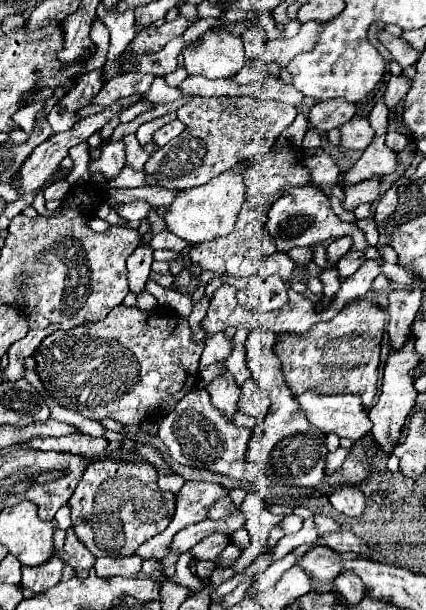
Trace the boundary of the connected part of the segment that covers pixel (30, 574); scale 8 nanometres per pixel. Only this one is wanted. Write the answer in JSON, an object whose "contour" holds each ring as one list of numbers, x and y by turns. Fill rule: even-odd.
{"contour":[[58,556,50,558,50,562,46,562,46,566,38,566,38,568,22,566,22,586,30,588,36,594,44,594,48,588,52,588,60,582,62,568,64,568,64,564]]}

